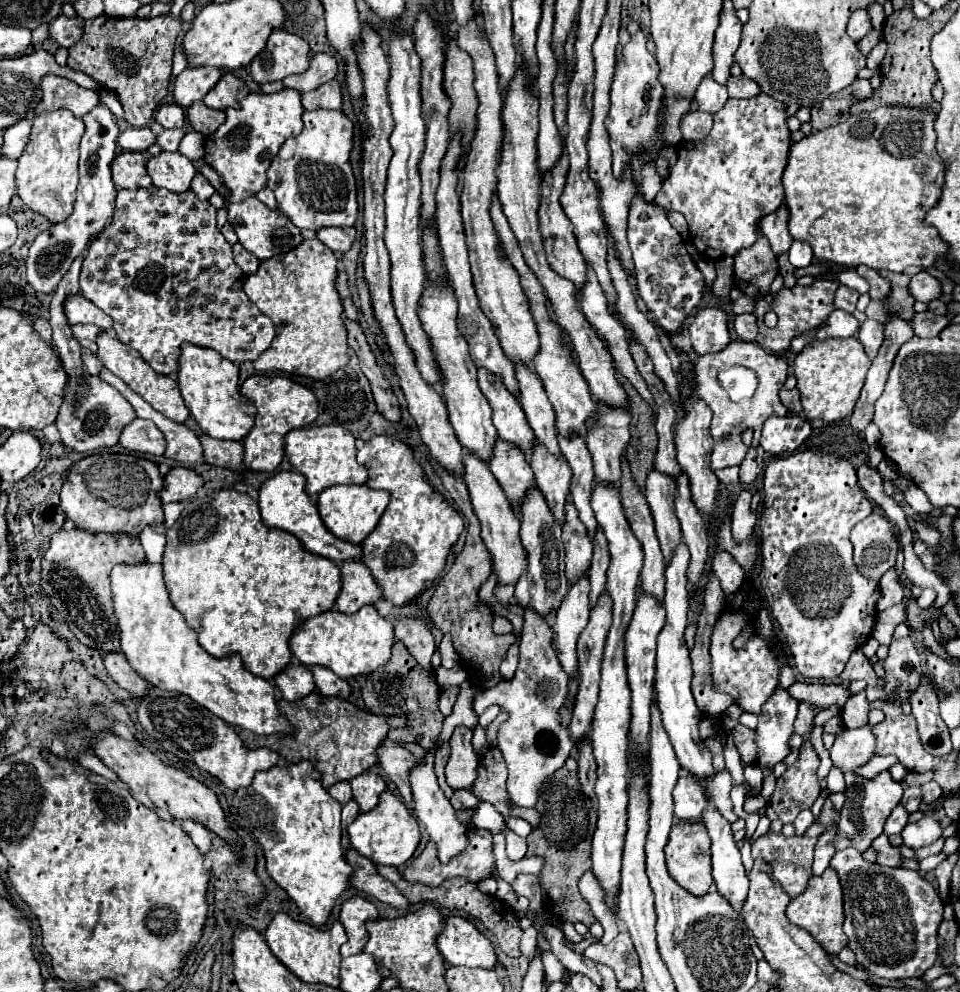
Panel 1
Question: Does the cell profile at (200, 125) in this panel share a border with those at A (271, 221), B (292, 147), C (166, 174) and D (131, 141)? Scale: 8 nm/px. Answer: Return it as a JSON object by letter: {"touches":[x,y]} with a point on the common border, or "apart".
{"A":"apart","B":"apart","C":"apart","D":"apart"}

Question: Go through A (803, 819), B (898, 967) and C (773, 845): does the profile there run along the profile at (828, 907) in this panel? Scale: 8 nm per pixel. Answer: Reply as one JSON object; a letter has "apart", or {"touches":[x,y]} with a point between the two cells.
{"A":"apart","B":{"touches":[842,904]},"C":{"touches":[804,890]}}

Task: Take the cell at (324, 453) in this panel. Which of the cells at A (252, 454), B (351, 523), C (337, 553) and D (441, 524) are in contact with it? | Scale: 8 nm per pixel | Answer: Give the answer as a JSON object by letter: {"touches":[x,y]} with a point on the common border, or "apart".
{"A":{"touches":[288,432]},"B":{"touches":[340,484]},"C":{"touches":[304,482]},"D":{"touches":[364,465]}}

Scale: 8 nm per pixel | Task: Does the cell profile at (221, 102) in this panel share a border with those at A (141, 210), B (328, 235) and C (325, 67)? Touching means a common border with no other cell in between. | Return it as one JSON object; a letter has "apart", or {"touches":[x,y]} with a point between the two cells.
{"A":"apart","B":"apart","C":"apart"}

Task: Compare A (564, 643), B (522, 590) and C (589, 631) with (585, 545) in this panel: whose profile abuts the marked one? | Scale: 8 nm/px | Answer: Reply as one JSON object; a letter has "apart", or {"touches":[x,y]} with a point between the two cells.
{"A":{"touches":[578,577]},"B":{"touches":[564,555]},"C":"apart"}

